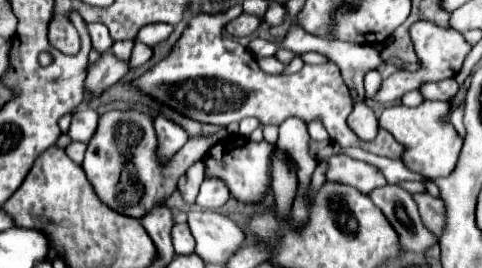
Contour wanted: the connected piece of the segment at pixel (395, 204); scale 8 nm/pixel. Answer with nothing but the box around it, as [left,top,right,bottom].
[368,184,438,252]

